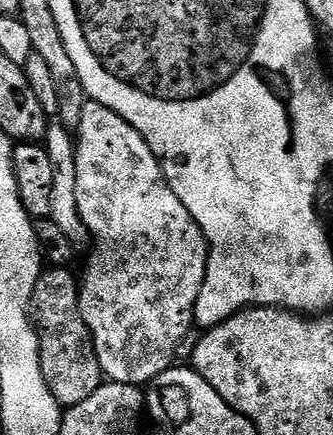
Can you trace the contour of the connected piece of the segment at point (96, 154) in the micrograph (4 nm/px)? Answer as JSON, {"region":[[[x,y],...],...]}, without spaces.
{"region":[[[92,100],[86,101],[83,108],[83,120],[79,122],[75,131],[75,141],[77,143],[75,177],[79,216],[83,216],[83,224],[89,229],[91,247],[93,246],[93,251],[89,254],[89,263],[85,266],[85,278],[83,274],[79,282],[83,320],[93,337],[102,375],[110,382],[144,387],[154,378],[158,378],[164,370],[168,370],[174,365],[179,344],[194,329],[195,300],[199,300],[199,288],[203,288],[207,260],[209,259],[209,245],[205,242],[199,224],[195,224],[191,212],[187,212],[187,208],[183,208],[179,196],[175,196],[175,192],[171,192],[161,171],[161,166],[157,163],[157,157],[153,155],[151,148],[147,148],[147,140],[143,140],[143,136],[139,136],[139,132],[135,132],[135,128],[131,128],[131,124],[127,124],[127,120],[123,120],[118,114],[111,112],[111,108],[103,108],[103,104]]]}

